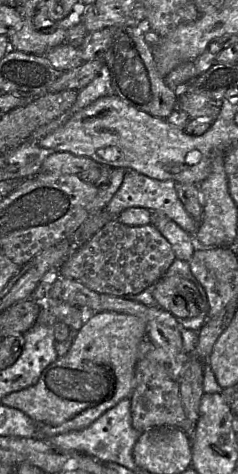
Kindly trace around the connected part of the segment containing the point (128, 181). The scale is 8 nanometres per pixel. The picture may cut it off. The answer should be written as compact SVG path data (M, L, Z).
M126 170L122 184L115 192L104 210L112 218L116 218L123 210L131 207L141 207L150 210L159 210L168 219L177 223L184 231L193 236L196 232L198 223L189 215L180 201L175 188L176 182L173 180L160 181L153 179L134 170Z

